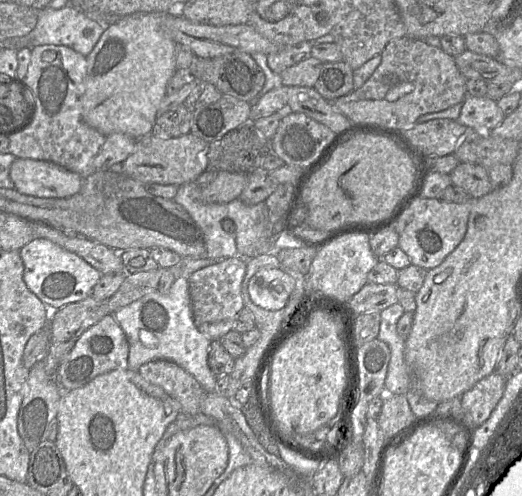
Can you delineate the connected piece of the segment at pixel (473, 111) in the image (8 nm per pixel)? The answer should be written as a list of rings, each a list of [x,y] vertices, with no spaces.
[[[466,96],[458,121],[468,129],[490,132],[504,118],[496,101],[488,97]]]

